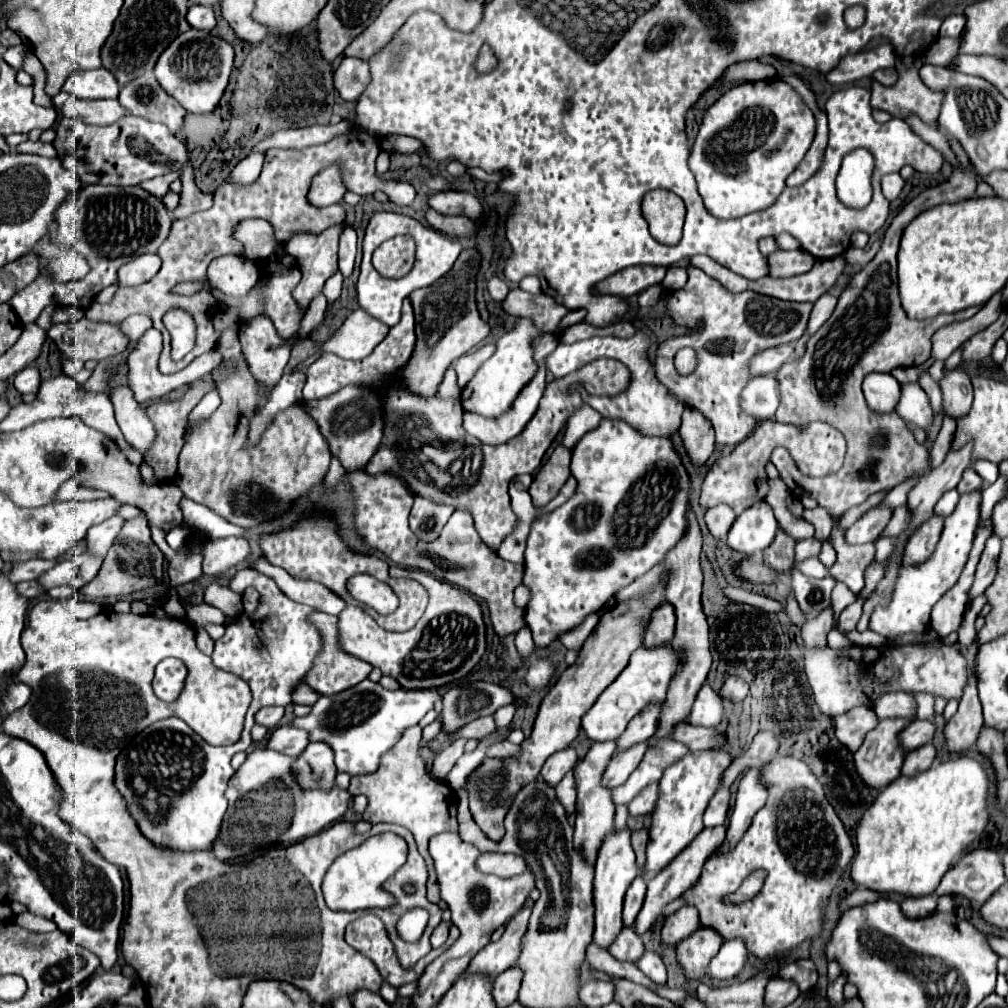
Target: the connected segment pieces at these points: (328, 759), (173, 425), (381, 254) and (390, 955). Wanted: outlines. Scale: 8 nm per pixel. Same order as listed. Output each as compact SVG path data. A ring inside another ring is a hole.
M322 741L310 743L306 751L294 761L294 773L298 773L298 783L306 789L330 789L334 787L336 767L334 751Z
M210 374L204 375L204 377L200 377L200 379L196 379L196 381L192 381L192 383L188 383L188 391L186 393L182 393L182 399L178 399L178 401L156 401L156 403L152 403L146 411L148 411L148 417L154 421L154 425L156 425L156 431L158 431L158 441L154 443L154 447L150 449L150 453L148 453L148 457L144 457L144 461L150 465L150 467L154 467L154 473L156 473L156 479L158 481L162 481L162 477L164 479L168 479L168 477L176 477L176 469L178 469L178 455L180 455L180 451L182 451L182 445L184 445L184 431L186 431L186 417L188 417L188 413L196 407L196 403L209 393L216 389L215 384L212 382L210 378Z
M400 235L384 241L372 255L376 271L386 279L400 279L414 267L416 245L408 235Z
M364 915L364 917L352 921L352 923L346 927L346 943L350 943L350 945L352 945L356 951L360 951L362 955L370 957L370 959L374 961L374 965L378 967L380 975L382 975L390 985L394 985L394 987L402 987L404 983L410 983L410 981L416 981L418 977L422 977L424 969L426 969L444 949L448 949L456 939L458 939L458 929L452 925L452 927L450 927L450 937L448 937L448 941L444 943L444 947L432 949L432 951L430 951L422 961L418 961L412 969L402 969L400 963L398 963L398 959L394 957L394 949L392 949L390 941L386 941L386 929L384 929L382 921L380 921L376 915Z

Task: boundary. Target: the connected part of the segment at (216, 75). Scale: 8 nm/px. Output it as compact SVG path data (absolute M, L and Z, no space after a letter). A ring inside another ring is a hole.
M188 29L178 35L158 57L154 75L162 89L174 97L188 113L212 113L228 85L234 63L234 47L210 31Z

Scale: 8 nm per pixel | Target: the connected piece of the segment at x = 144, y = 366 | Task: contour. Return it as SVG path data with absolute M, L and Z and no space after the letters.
M146 331L138 345L134 345L128 355L130 365L130 389L138 403L148 403L168 395L180 383L176 383L176 375L162 375L156 367L156 353L162 351L162 335L160 331Z

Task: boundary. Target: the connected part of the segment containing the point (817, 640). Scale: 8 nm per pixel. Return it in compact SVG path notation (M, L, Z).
M830 607L826 611L822 611L816 619L806 621L802 625L802 639L804 639L804 647L806 649L826 649L826 635L834 625L834 615L830 611Z

